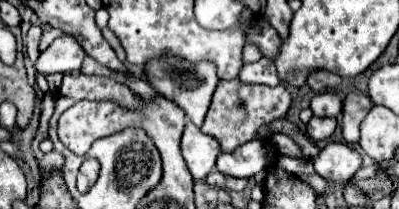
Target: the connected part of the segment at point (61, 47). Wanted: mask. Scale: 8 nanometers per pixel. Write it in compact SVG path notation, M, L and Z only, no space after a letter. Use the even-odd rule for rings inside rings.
M64 35L54 39L52 45L44 53L40 53L40 59L34 67L40 73L76 73L84 57L86 53L82 45L78 45L74 37Z

